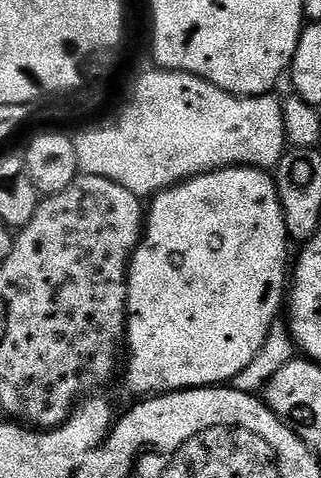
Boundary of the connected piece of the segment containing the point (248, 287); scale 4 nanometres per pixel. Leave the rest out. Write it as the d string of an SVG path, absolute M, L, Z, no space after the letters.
M220 168L217 172L205 172L202 176L192 176L189 180L184 180L181 184L176 184L174 188L169 188L165 192L159 192L152 197L151 203L148 205L147 215L145 218L145 226L141 241L137 243L137 249L133 251L133 257L129 260L129 289L127 290L127 306L129 307L129 314L127 317L127 356L129 352L129 365L124 365L123 376L125 372L125 384L131 391L137 395L137 398L148 398L154 394L164 394L167 392L176 392L183 388L211 388L214 386L225 386L235 379L236 376L241 375L243 370L247 370L251 358L255 358L255 354L259 354L259 350L263 346L263 342L267 342L267 334L271 330L271 326L278 323L280 314L283 312L283 305L287 300L287 281L291 276L291 252L289 256L289 247L291 241L289 238L289 231L285 225L283 218L283 206L281 199L277 193L276 179L268 171L259 168Z

